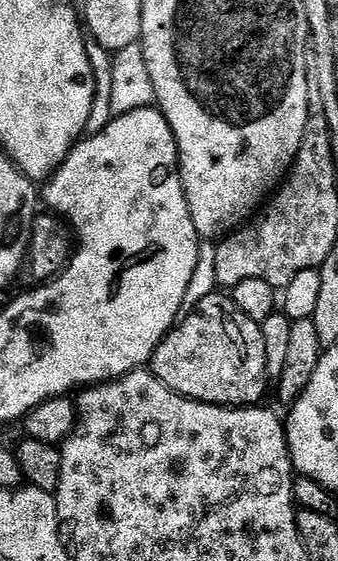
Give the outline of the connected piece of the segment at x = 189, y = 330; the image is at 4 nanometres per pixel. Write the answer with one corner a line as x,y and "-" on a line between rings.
214,293
205,296
195,308
186,312
186,314
176,322
175,326
171,328
171,332
160,341
157,349
151,355
149,370
151,374
156,375
170,391
178,395
183,395
187,399
194,399
197,403
212,403
215,407
253,407
262,400
259,398
266,393
267,386
269,386
267,370
265,369
265,337
263,336
263,328
260,324
254,323
251,319
247,319
245,313
241,313
241,309
237,309
235,302
226,294
220,294
223,293

